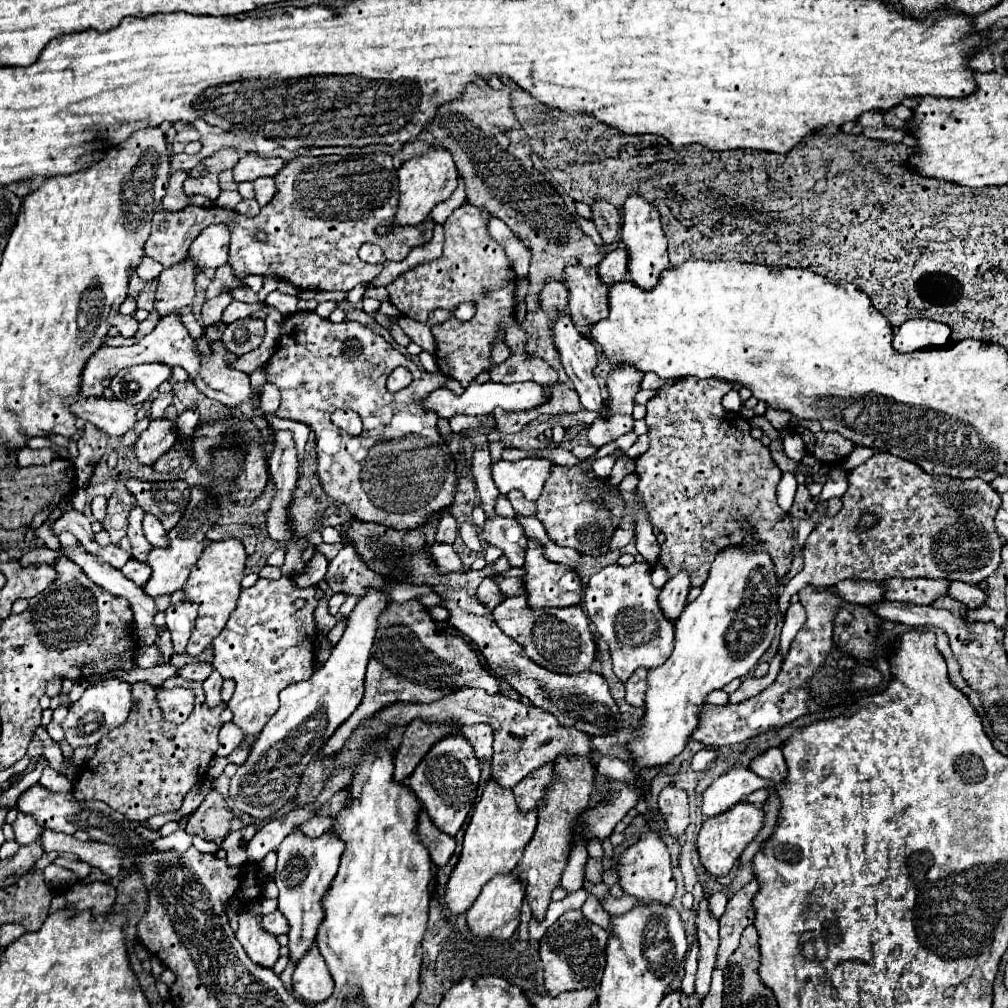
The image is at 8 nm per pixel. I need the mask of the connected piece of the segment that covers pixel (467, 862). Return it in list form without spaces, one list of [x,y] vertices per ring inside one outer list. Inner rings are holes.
[[[489,779],[483,789],[481,801],[477,803],[477,807],[473,811],[471,823],[465,831],[461,859],[459,859],[457,867],[453,869],[449,883],[447,883],[447,891],[445,891],[447,909],[453,913],[467,911],[473,905],[473,901],[479,897],[483,885],[491,877],[495,877],[497,873],[515,869],[523,855],[525,845],[531,841],[531,837],[535,833],[535,827],[537,827],[537,809],[533,809],[529,813],[519,811],[513,789],[505,789]]]

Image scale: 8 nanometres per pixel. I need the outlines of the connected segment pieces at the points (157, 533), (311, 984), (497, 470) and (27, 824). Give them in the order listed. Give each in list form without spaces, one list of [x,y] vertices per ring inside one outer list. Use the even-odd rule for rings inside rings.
[[[145,515],[145,519],[143,519],[143,531],[145,531],[147,541],[149,541],[153,547],[169,547],[169,535],[167,535],[167,531],[163,529],[161,521],[157,521],[157,517]]]
[[[313,947],[297,963],[293,973],[293,989],[307,1003],[321,1003],[333,993],[333,977],[317,947]]]
[[[499,459],[493,463],[493,481],[499,493],[509,493],[517,489],[529,501],[535,501],[541,495],[549,471],[551,463],[547,459],[523,459],[517,463]]]
[[[17,813],[17,819],[13,823],[13,831],[15,831],[15,841],[19,845],[29,845],[43,833],[43,827],[39,827],[33,817],[29,817],[25,813]]]

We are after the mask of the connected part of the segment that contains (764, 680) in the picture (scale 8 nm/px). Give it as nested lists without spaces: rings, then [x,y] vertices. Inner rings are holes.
[[[779,651],[776,652],[769,665],[770,671],[765,677],[752,677],[744,680],[741,687],[735,693],[729,695],[730,703],[740,703],[754,697],[775,681],[781,668],[781,654]]]

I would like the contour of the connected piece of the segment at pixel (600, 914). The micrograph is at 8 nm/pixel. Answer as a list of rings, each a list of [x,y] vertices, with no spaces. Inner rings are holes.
[[[589,895],[587,897],[587,901],[583,905],[583,913],[585,913],[585,917],[589,921],[597,923],[599,927],[603,927],[603,929],[609,927],[609,913],[599,905],[599,899],[595,895]]]

